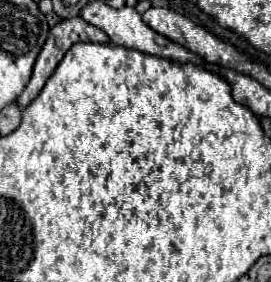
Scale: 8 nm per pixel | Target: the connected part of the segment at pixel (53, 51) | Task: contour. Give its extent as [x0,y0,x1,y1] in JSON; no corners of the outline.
[16,16,108,108]

